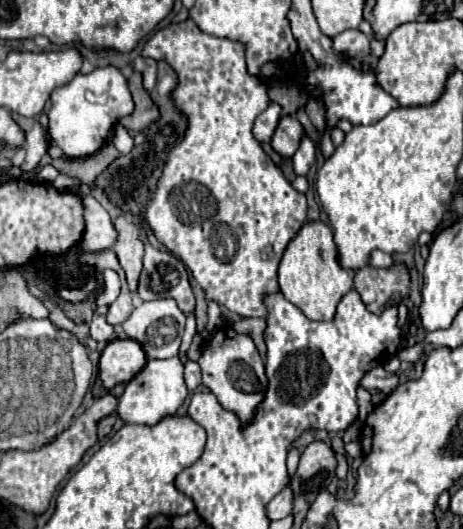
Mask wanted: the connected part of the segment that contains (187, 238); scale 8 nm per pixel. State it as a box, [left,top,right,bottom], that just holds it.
[142,19,306,317]

